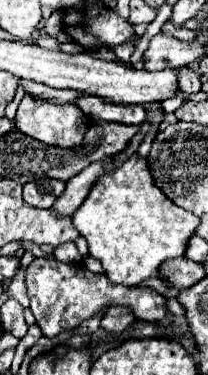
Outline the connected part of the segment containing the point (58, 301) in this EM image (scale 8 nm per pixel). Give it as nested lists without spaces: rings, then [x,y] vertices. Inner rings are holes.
[[[35,259],[27,267],[27,295],[31,299],[31,311],[45,337],[55,337],[65,329],[79,327],[81,321],[93,317],[103,305],[131,307],[137,319],[159,321],[167,315],[165,297],[153,289],[125,289],[125,285],[113,285],[105,275],[91,273],[83,263],[61,263],[55,259]]]

